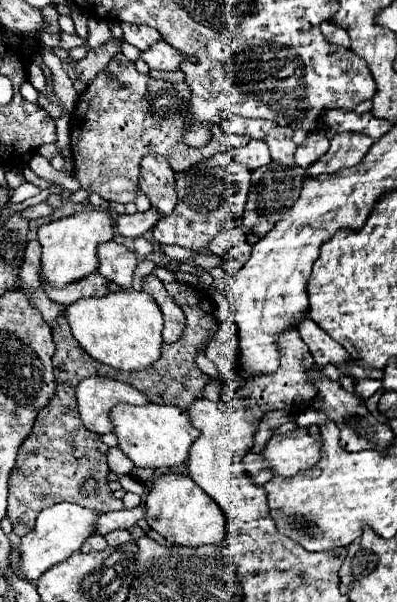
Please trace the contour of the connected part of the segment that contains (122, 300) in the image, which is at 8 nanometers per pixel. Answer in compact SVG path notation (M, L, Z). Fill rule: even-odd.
M109 291L103 297L81 299L67 307L67 321L73 337L97 361L115 369L137 371L155 363L161 355L163 315L155 299L145 291Z

